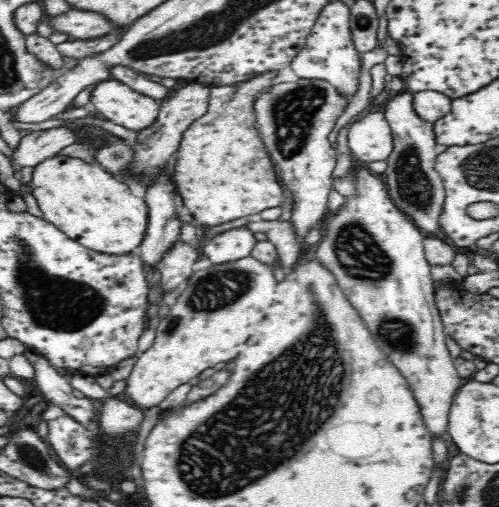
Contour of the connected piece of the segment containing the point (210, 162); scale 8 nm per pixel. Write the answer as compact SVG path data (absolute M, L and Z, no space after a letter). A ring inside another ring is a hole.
M265 71L263 74L253 75L253 78L246 79L244 82L211 87L205 115L193 121L183 132L179 149L173 160L172 167L175 170L173 182L177 184L177 190L183 196L185 215L198 230L203 226L212 227L245 215L259 214L265 209L279 208L284 203L285 187L279 181L278 170L263 145L263 139L257 139L259 133L257 133L255 110L253 110L253 103L261 97L261 93L269 93L278 75L278 71Z

